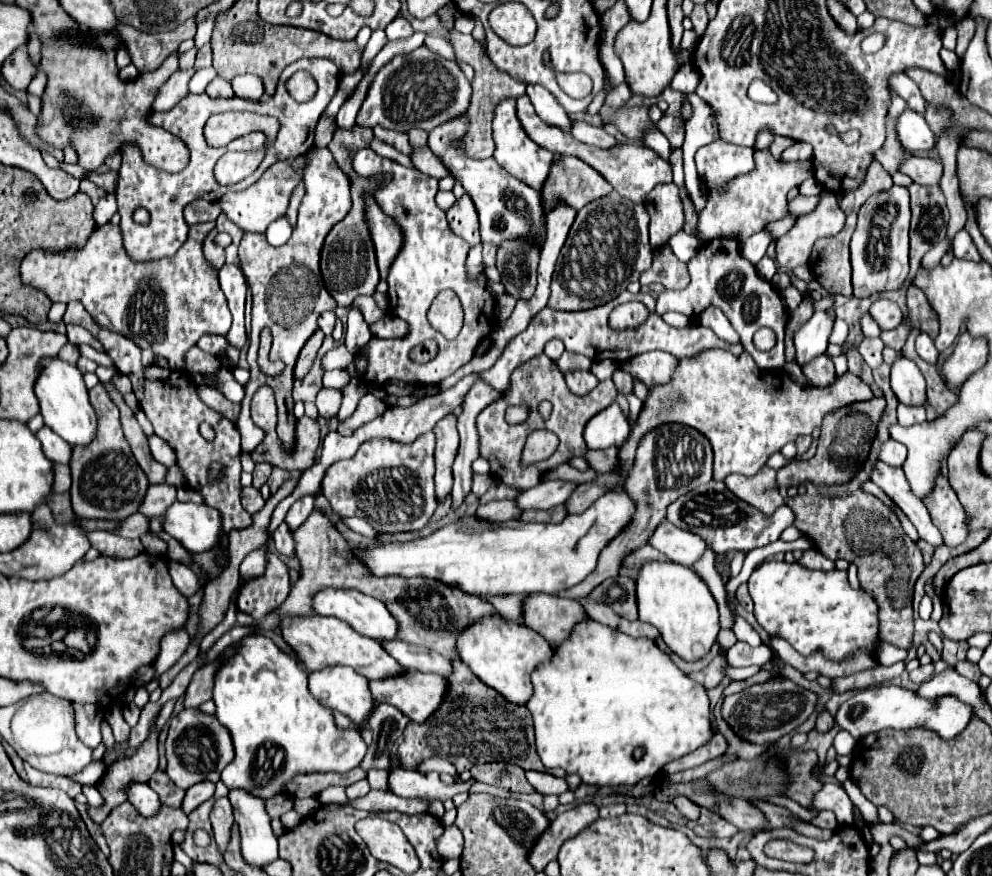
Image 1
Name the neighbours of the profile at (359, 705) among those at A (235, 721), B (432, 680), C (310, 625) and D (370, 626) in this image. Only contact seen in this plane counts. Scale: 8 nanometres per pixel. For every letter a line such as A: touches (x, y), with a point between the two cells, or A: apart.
A: touches (315, 697)
B: touches (371, 692)
C: touches (342, 665)
D: apart

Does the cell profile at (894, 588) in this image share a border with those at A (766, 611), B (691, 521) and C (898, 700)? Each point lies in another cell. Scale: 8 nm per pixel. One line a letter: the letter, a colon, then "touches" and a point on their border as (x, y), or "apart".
A: touches (877, 606)
B: touches (793, 512)
C: apart

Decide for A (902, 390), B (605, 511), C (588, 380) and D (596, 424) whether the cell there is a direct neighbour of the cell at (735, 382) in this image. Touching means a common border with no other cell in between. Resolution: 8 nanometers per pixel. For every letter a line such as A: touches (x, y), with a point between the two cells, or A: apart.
A: apart
B: touches (589, 505)
C: apart
D: touches (628, 435)

